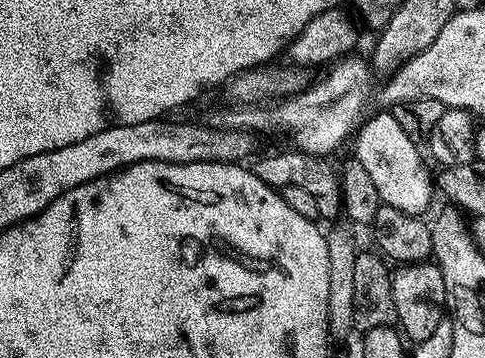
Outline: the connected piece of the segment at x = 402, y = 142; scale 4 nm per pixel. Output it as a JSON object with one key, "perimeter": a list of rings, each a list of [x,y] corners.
{"perimeter":[[[390,113],[376,115],[368,121],[366,119],[359,126],[357,137],[364,143],[360,147],[358,161],[374,180],[374,189],[378,189],[381,204],[405,211],[407,215],[423,216],[424,210],[432,203],[434,175],[433,172],[428,172],[428,167],[416,148],[419,147],[417,140],[408,136],[406,129],[402,129]]]}

